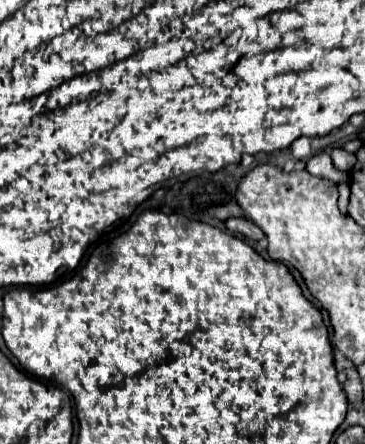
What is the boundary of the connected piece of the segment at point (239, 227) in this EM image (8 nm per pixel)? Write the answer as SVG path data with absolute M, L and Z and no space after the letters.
M231 217L231 219L225 221L225 225L227 225L227 229L229 229L231 233L241 235L241 237L247 237L247 239L251 239L251 241L259 241L259 239L265 237L263 231L261 231L253 221L249 221L247 217Z

